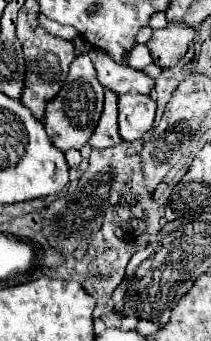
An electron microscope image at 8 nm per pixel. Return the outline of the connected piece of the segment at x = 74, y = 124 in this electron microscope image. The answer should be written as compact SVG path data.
M89 55L75 57L75 61L71 63L71 69L69 69L69 75L61 87L61 95L57 95L53 99L53 103L47 105L45 121L43 121L47 135L51 137L51 141L57 149L61 149L61 151L67 151L71 147L81 149L89 141L89 137L91 137L91 133L97 127L97 121L101 117L103 91L105 89L97 81L97 71L93 69Z

